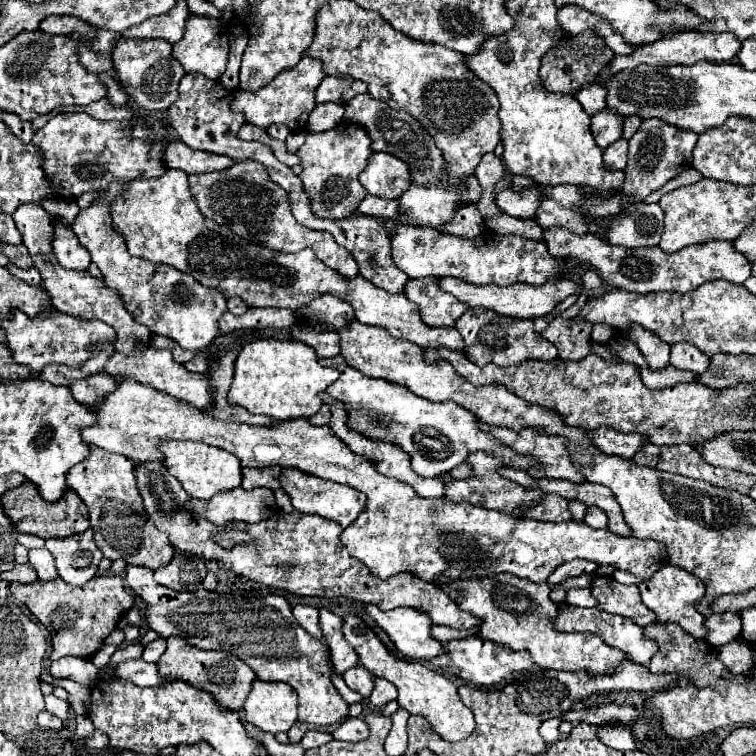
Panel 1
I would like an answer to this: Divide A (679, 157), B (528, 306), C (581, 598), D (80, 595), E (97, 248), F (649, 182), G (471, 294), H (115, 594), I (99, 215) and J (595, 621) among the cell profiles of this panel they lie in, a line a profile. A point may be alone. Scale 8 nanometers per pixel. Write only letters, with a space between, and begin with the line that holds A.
A F
B G
C
D H
E I
J

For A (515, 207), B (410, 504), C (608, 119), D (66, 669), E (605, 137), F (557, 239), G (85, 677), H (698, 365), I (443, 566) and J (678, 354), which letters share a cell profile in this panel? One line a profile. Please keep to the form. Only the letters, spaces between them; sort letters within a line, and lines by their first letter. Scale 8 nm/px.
A
B I
C E
D G
F
H J

